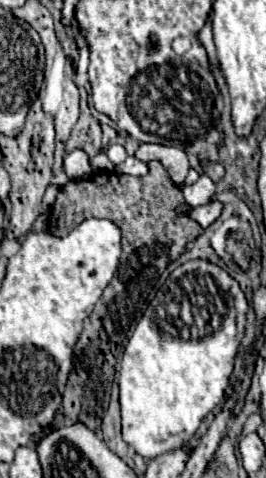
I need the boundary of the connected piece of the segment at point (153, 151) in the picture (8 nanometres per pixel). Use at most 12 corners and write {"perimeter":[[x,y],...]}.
{"perimeter":[[142,143],[136,159],[158,159],[178,187],[190,169],[184,145]]}

